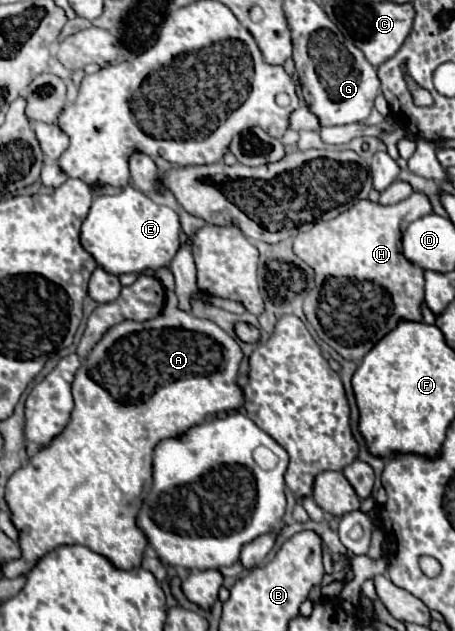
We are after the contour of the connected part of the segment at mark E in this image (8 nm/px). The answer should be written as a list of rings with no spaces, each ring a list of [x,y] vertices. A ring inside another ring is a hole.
[[[127,186],[115,196],[97,196],[89,216],[81,228],[81,244],[95,258],[95,262],[117,276],[127,272],[141,272],[145,268],[169,268],[181,242],[179,214],[169,206],[153,202],[143,192]]]

